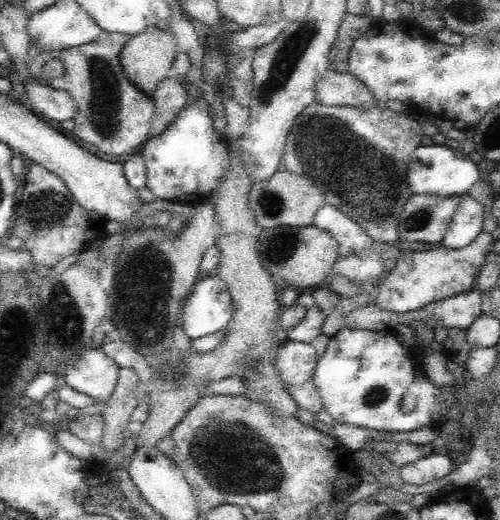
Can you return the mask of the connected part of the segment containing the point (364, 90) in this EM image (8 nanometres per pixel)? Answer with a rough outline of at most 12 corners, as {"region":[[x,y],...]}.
{"region":[[329,71],[315,85],[327,106],[382,106],[349,71]]}

